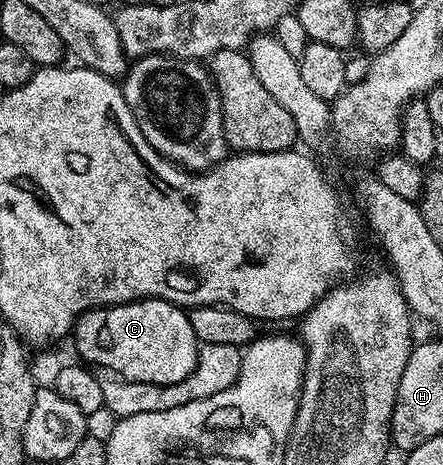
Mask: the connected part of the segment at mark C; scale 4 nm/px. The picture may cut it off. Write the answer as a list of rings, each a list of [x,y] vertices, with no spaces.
[[[159,297],[82,313],[73,327],[71,341],[77,344],[77,353],[82,357],[78,358],[82,362],[101,365],[97,367],[129,381],[160,385],[187,379],[197,362],[199,348],[195,331],[191,331],[188,312]]]

